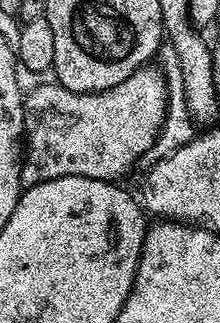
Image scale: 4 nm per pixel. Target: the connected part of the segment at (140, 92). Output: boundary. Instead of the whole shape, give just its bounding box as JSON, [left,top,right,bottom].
[20,63,167,187]

